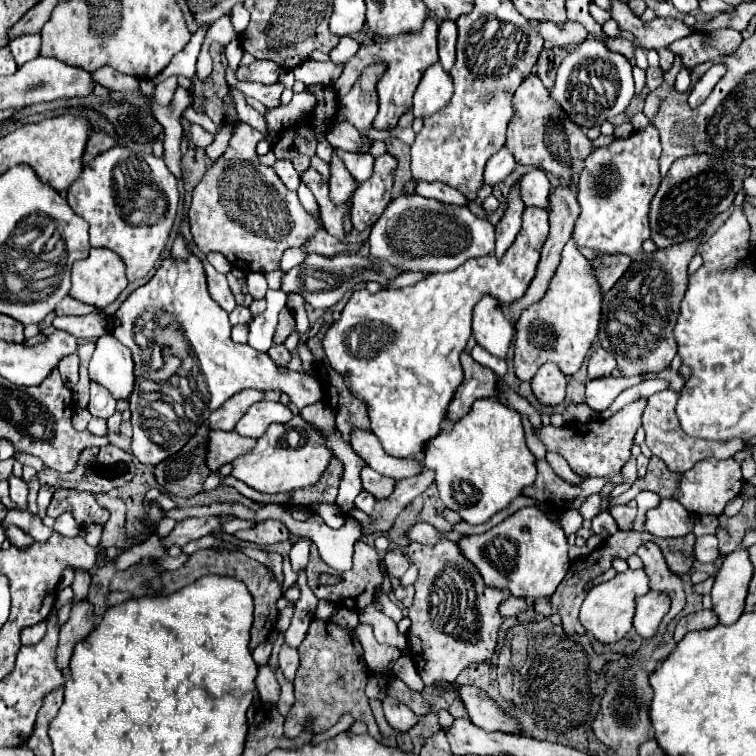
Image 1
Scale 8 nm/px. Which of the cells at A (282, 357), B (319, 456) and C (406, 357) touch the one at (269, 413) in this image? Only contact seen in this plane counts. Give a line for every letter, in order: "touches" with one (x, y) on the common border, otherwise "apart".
A: apart
B: touches (274, 423)
C: apart

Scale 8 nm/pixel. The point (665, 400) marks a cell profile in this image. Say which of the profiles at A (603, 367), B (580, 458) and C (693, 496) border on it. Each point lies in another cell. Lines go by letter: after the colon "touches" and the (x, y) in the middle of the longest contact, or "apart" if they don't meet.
A: apart
B: touches (643, 412)
C: touches (707, 458)

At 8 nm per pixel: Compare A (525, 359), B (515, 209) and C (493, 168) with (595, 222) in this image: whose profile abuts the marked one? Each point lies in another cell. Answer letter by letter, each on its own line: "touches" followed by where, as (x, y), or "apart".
A: touches (574, 241)
B: apart
C: apart

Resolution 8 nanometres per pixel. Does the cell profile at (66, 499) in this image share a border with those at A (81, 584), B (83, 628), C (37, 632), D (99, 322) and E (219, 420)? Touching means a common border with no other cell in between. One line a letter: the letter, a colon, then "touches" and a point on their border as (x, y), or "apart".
A: apart
B: apart
C: apart
D: apart
E: apart

